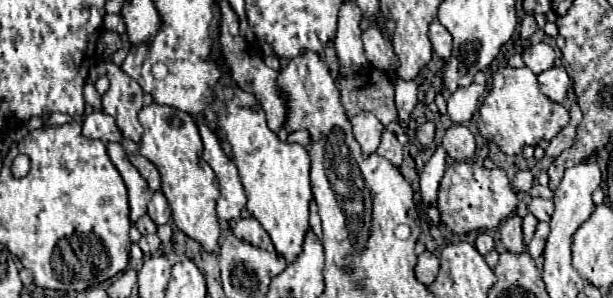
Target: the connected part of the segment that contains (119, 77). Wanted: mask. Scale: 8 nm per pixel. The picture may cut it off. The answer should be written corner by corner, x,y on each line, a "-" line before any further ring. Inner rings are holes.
106,62
106,76
110,80
108,92
102,96
102,110
114,116
122,138
140,142
142,126
138,122
138,112
142,108
142,88
136,80
120,70
120,66

